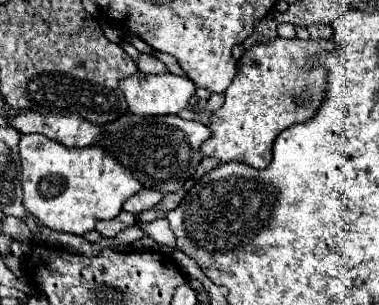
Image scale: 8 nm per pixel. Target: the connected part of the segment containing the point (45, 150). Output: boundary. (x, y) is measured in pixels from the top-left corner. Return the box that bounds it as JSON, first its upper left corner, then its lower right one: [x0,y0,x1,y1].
[20,135,142,235]

